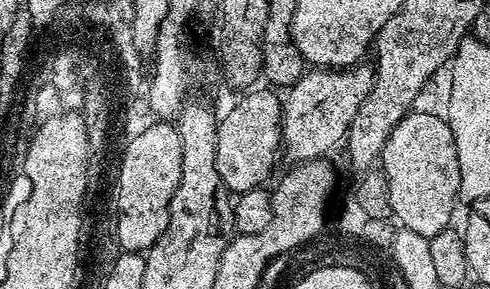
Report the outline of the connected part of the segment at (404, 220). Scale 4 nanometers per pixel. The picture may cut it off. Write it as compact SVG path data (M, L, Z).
M411 110L406 117L388 134L388 142L384 142L380 157L380 171L384 174L388 186L390 211L393 219L399 220L401 227L412 234L435 236L440 230L451 227L454 207L460 204L460 162L456 158L456 142L452 138L452 130L441 115L434 112L418 112Z

